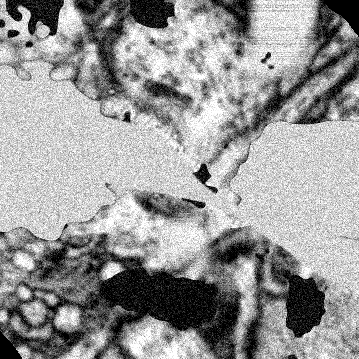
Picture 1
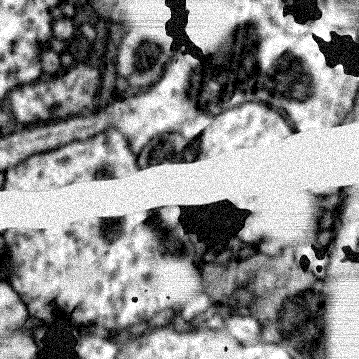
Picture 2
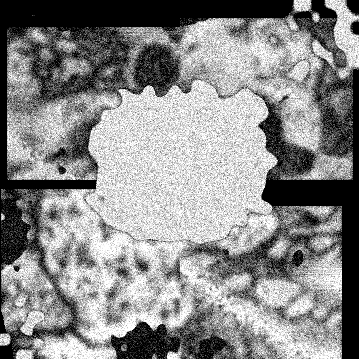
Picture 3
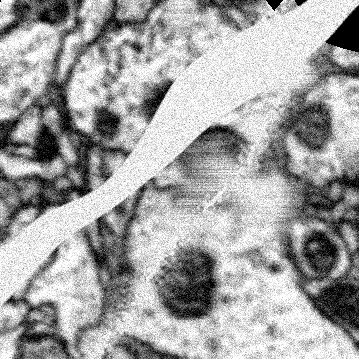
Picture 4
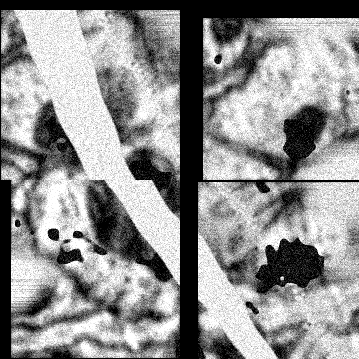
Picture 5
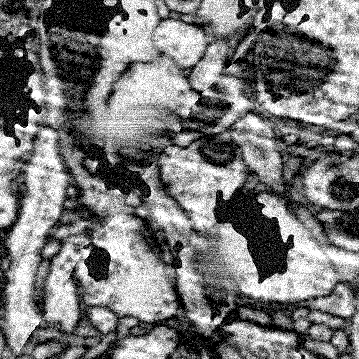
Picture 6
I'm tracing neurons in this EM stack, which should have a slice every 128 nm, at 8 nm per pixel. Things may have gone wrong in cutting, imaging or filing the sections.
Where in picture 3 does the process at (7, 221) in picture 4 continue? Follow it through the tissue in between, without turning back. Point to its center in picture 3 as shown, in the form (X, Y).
(306, 302)

